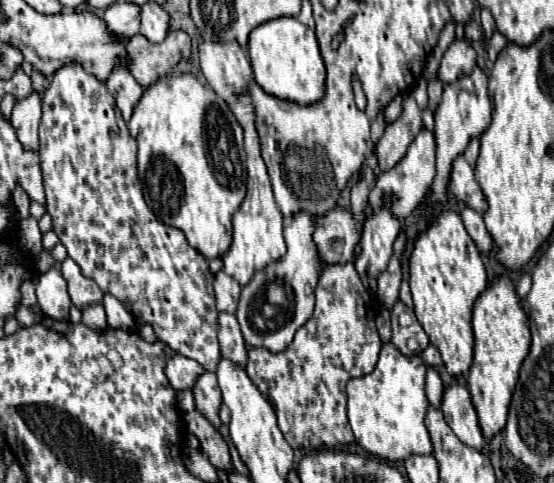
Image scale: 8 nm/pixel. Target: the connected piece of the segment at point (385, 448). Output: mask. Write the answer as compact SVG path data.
M392 344L380 350L374 372L348 380L348 420L354 430L356 442L374 456L388 462L406 460L412 454L430 454L432 442L424 426L428 400L424 394L426 366L420 356L402 356Z

